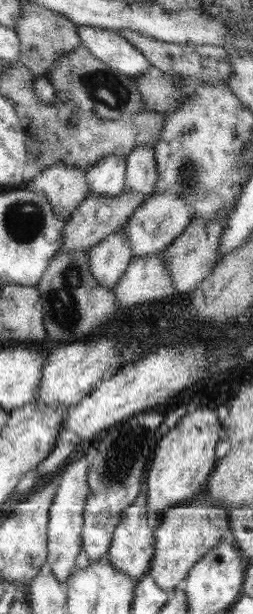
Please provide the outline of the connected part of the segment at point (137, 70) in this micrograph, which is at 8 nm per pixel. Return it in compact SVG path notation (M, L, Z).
M78 27L78 38L98 60L131 79L146 74L150 68L145 56L112 29Z

